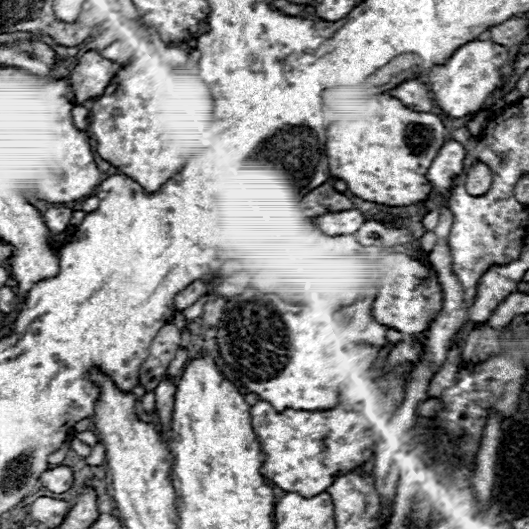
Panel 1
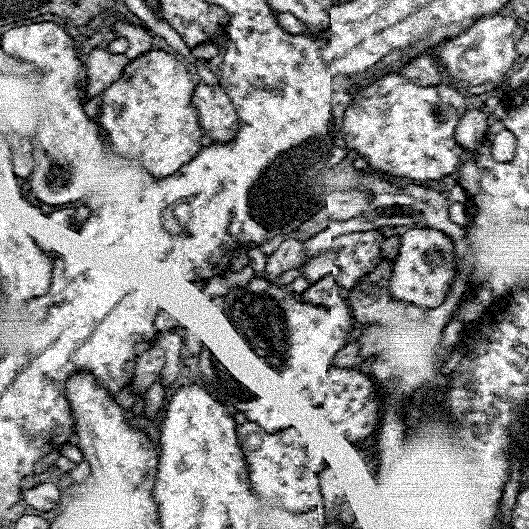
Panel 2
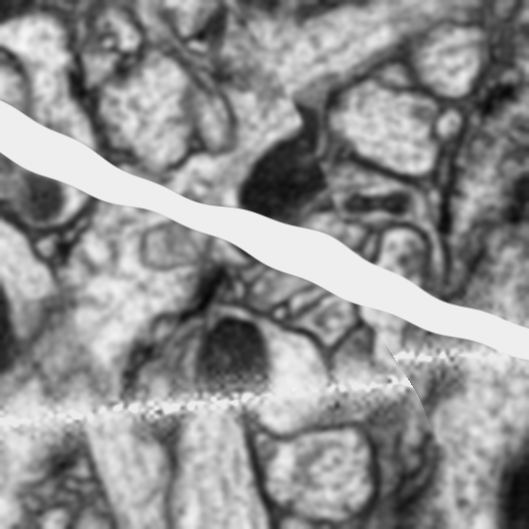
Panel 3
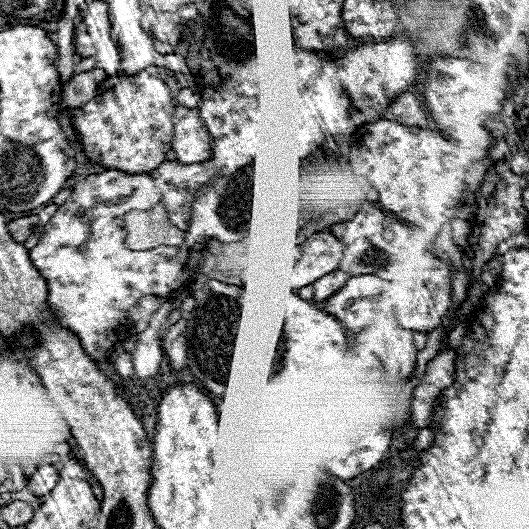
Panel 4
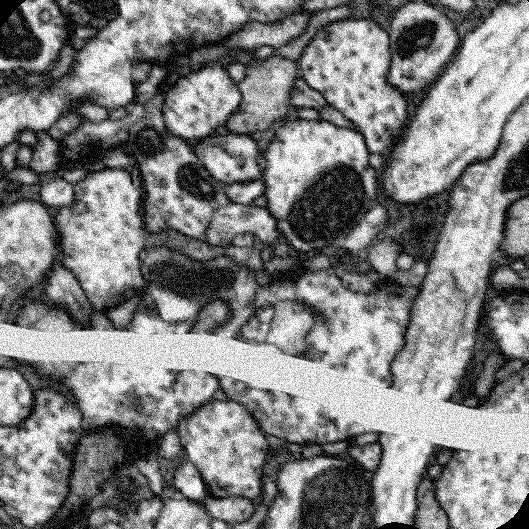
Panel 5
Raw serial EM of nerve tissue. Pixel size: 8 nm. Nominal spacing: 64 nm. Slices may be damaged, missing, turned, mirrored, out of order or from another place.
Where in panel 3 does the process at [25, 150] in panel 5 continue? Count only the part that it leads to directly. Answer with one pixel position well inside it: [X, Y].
[521, 138]

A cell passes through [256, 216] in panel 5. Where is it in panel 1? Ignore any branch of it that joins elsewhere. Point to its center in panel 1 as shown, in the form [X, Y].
[342, 224]

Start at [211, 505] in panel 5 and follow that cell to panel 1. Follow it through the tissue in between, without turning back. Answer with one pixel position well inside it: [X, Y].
[93, 74]

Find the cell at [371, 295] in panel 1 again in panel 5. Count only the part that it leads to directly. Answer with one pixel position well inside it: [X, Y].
[267, 85]

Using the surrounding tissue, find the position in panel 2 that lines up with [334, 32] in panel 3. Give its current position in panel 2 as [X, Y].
[353, 28]

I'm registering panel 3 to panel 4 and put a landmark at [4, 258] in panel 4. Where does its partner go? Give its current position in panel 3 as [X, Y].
[31, 278]

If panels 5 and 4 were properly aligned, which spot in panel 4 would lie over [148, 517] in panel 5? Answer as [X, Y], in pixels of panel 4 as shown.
[160, 37]

